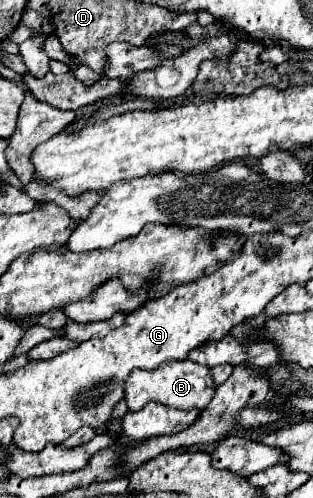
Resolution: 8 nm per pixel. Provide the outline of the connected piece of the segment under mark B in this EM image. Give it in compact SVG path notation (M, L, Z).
M168 360L168 364L160 364L156 370L134 370L124 386L124 400L132 412L144 408L152 400L178 410L204 410L210 404L214 392L216 384L210 376L210 368L192 360Z

